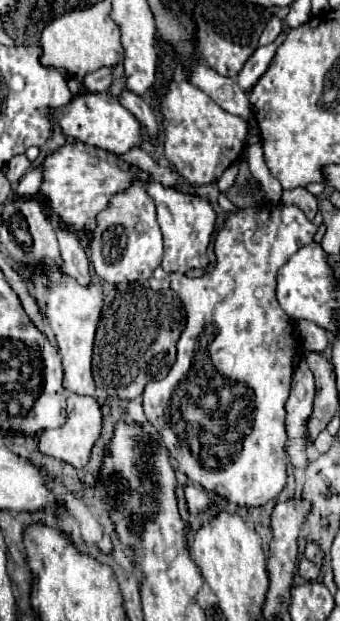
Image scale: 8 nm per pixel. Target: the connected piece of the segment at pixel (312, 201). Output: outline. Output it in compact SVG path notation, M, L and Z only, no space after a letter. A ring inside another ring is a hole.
M295 187L291 191L283 191L281 201L297 205L305 213L307 219L313 219L317 215L317 197L311 195L305 187Z

